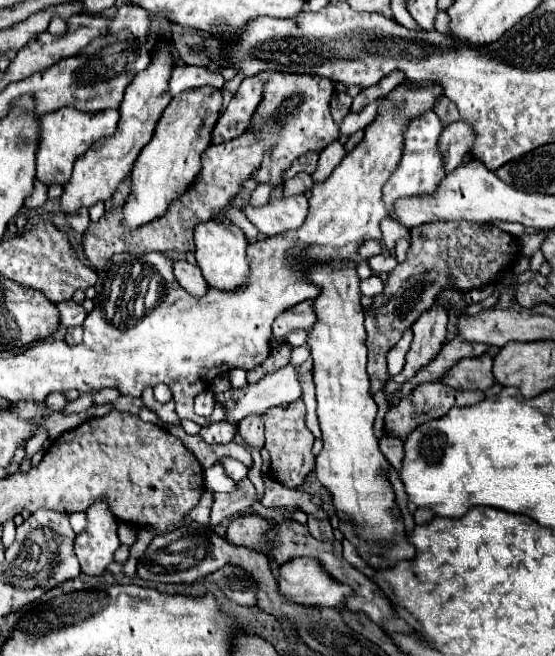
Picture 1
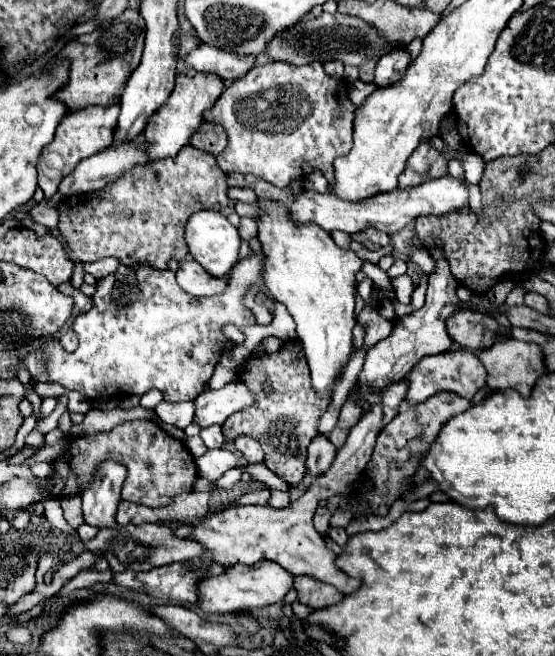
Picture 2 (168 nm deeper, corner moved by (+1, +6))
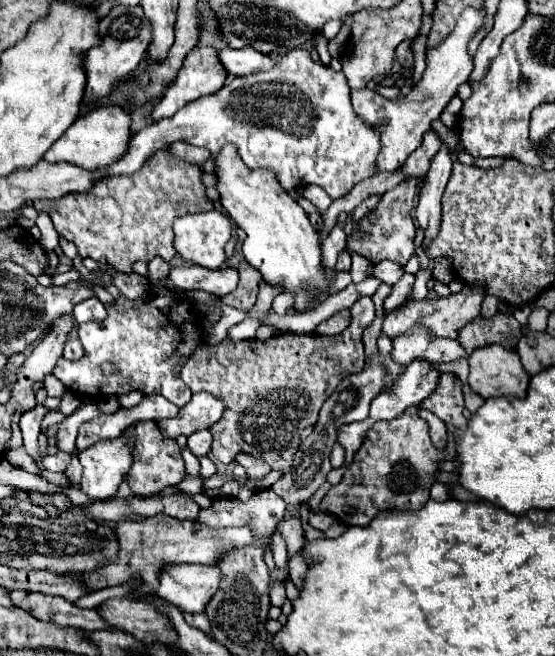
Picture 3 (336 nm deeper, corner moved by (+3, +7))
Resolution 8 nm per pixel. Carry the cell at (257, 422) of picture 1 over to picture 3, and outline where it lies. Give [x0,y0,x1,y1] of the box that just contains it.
[236,452,270,478]

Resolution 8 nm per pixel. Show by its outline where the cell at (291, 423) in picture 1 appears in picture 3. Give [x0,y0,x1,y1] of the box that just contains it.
[182,296,376,474]

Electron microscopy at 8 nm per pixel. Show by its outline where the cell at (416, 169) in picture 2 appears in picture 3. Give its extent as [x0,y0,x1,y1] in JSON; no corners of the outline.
[348,178,424,266]

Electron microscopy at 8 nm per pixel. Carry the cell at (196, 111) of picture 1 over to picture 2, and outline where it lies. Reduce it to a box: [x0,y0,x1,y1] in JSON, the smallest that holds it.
[144,69,224,161]

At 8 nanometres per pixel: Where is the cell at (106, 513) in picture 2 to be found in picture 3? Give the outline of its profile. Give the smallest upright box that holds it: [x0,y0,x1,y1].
[78,436,132,500]

